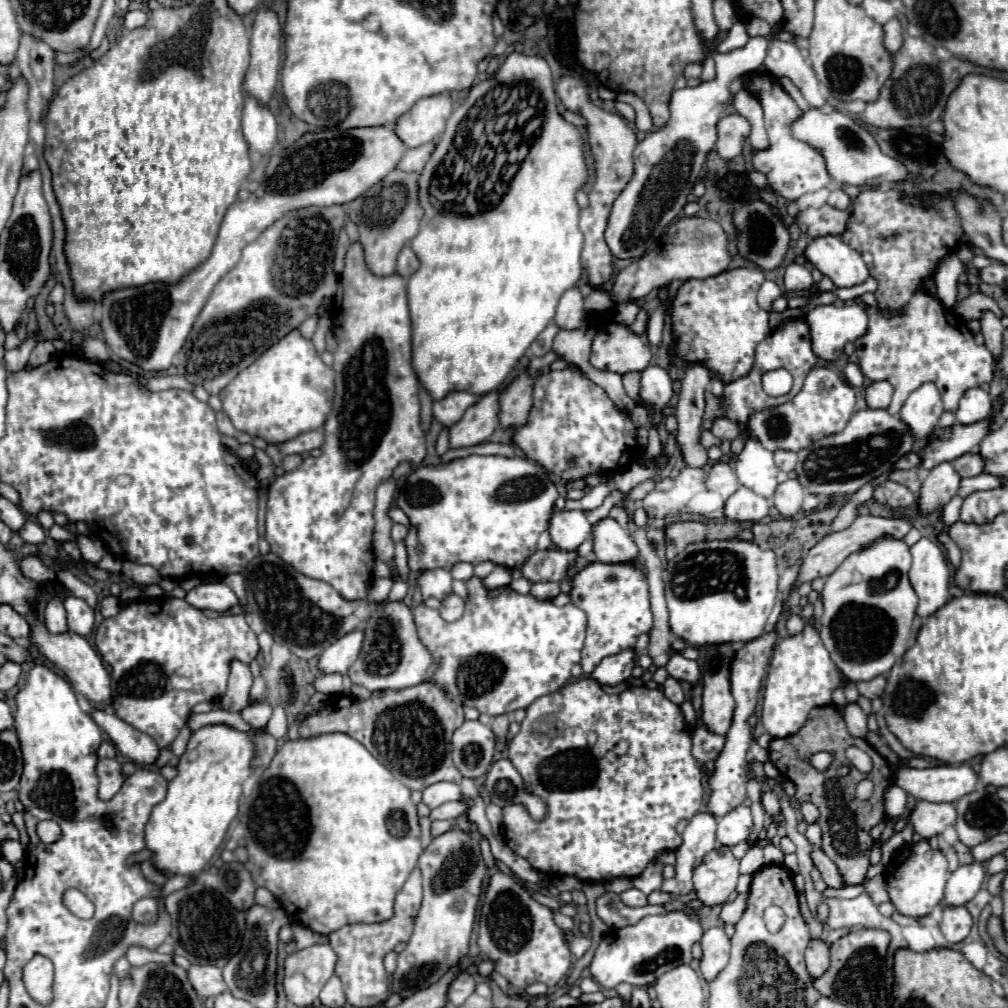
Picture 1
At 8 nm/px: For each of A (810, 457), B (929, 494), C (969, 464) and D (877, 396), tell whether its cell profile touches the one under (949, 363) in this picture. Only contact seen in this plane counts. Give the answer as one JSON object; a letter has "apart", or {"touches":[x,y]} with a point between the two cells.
{"A":{"touches":[890,413]},"B":"apart","C":"apart","D":{"touches":[892,389]}}

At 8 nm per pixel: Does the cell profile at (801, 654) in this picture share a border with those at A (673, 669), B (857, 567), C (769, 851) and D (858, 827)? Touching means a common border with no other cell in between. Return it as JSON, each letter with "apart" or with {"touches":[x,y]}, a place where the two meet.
{"A":"apart","B":{"touches":[830,657]},"C":"apart","D":{"touches":[804,723]}}

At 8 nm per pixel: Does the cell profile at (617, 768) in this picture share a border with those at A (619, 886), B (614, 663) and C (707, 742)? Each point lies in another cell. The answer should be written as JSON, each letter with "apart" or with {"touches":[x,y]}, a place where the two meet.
{"A":{"touches":[617,877]},"B":{"touches":[595,680]},"C":{"touches":[691,749]}}

